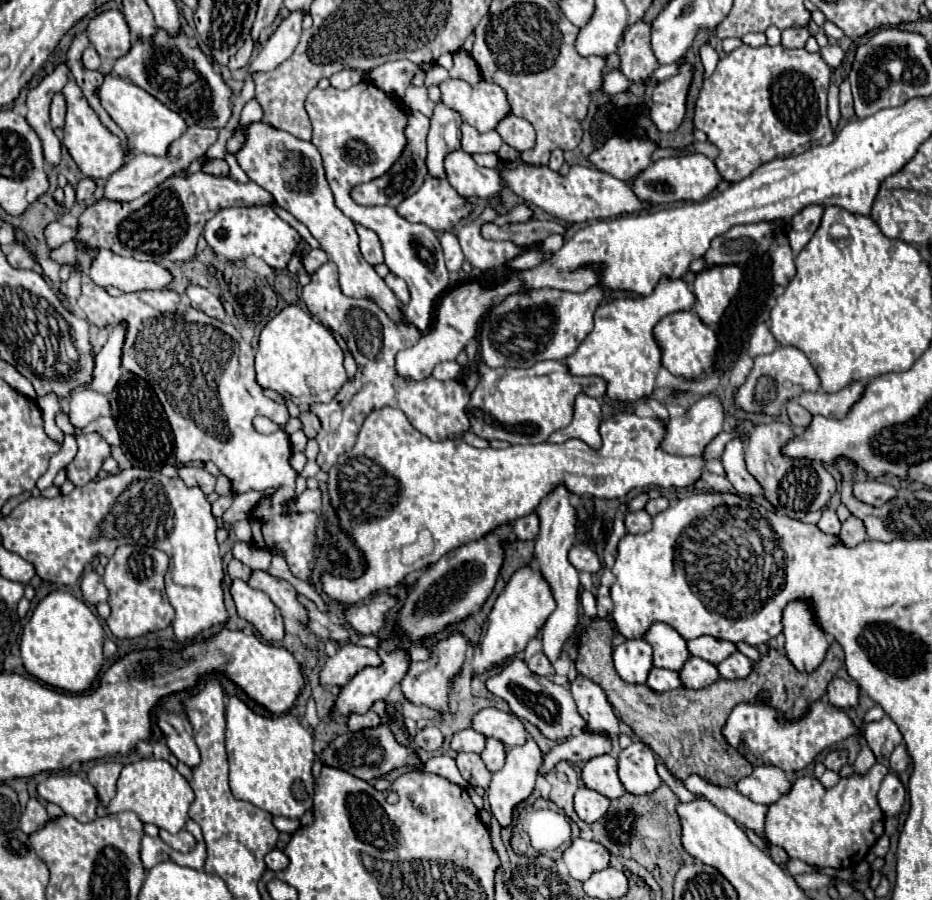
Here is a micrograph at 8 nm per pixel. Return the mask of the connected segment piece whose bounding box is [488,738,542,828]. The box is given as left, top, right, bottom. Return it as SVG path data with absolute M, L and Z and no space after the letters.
M528 738L528 742L524 746L510 748L508 754L506 754L504 768L492 774L492 782L490 782L490 788L488 788L488 802L490 802L490 808L492 808L494 818L498 820L498 824L502 828L512 826L514 808L532 794L534 782L536 782L536 774L538 774L538 768L540 768L540 762L542 762L542 752L536 746L536 742L532 738Z

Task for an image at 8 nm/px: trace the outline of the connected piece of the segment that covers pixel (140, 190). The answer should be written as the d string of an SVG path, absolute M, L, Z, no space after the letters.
M190 126L178 140L174 140L168 146L166 156L146 156L142 152L132 152L128 156L128 162L116 170L116 174L112 174L106 182L104 188L104 196L110 200L120 200L120 202L130 202L134 198L140 198L142 194L146 194L148 190L156 188L160 182L164 182L166 178L180 174L184 168L188 168L188 164L200 156L204 156L204 152L216 142L218 130L210 130L210 128L200 128L200 126Z

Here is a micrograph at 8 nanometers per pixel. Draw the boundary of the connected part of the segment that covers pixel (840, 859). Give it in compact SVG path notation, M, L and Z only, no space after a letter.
M874 764L866 776L852 774L850 778L840 778L834 788L824 788L816 776L798 778L790 794L768 806L764 826L766 838L774 846L780 846L790 858L808 864L830 868L856 866L884 832L884 814L876 794L886 774L886 766Z

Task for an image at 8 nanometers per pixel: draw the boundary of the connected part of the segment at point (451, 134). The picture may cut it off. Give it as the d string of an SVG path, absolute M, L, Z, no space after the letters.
M442 100L436 104L432 120L430 120L430 132L428 132L428 170L432 176L442 178L444 176L444 154L460 148L460 124L462 118L456 110L448 108Z

